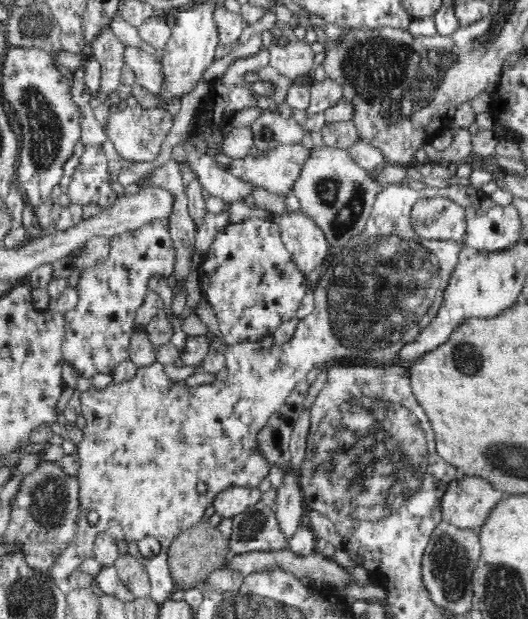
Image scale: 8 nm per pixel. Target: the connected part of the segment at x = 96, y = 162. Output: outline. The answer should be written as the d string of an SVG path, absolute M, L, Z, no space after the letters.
M86 144L85 151L79 157L79 163L71 175L68 187L70 203L76 205L98 205L103 210L113 206L119 194L110 187L108 157L104 145Z

